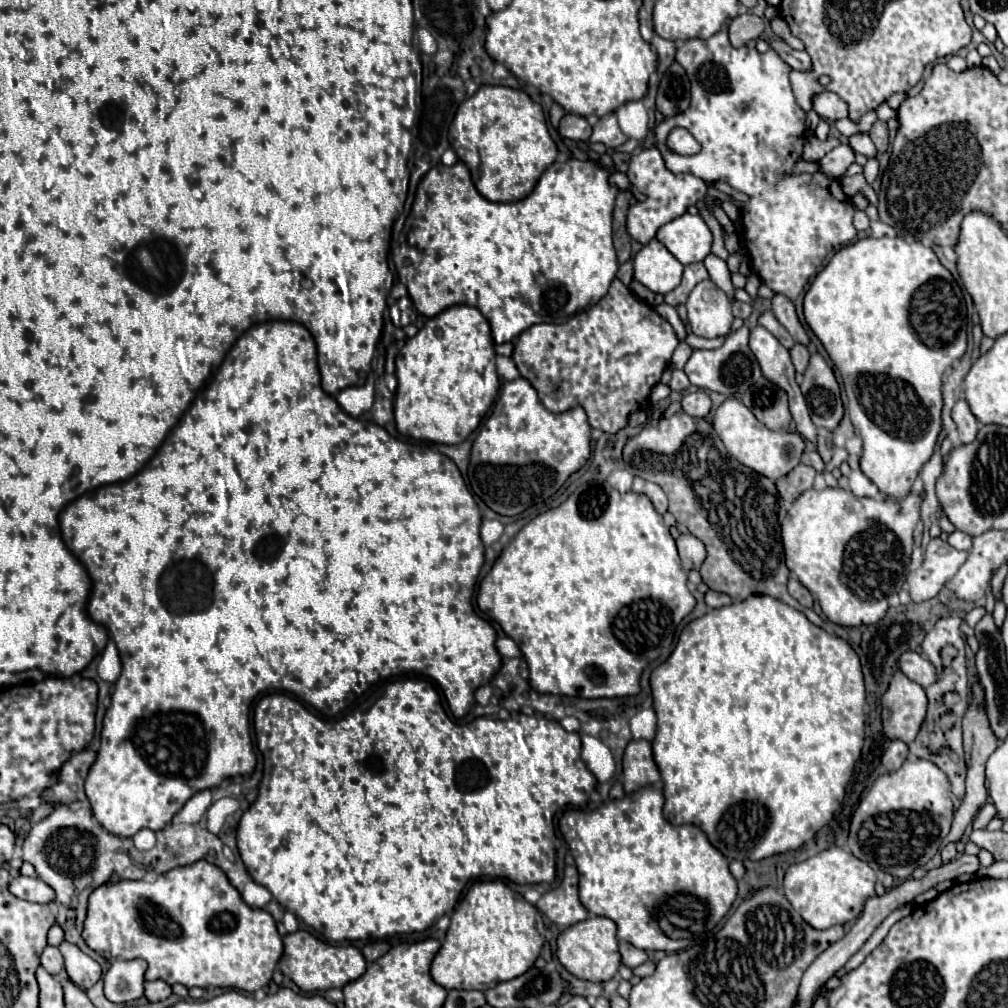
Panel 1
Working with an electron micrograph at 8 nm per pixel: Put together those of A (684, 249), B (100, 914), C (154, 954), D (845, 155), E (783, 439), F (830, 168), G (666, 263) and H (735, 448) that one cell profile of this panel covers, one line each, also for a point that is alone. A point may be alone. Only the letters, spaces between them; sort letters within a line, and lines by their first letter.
A
B C
D F
E H
G

